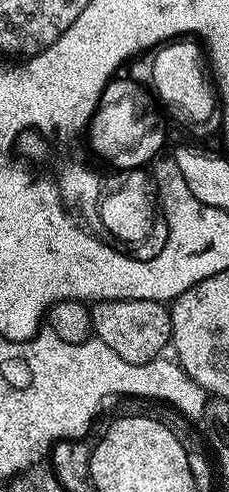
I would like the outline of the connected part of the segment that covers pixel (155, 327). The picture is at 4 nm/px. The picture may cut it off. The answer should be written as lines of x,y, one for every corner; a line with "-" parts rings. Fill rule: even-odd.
96,300
90,304
90,313
96,339
104,342
108,350
116,350
124,362
146,364
149,360
159,359
165,348
167,351
170,344
170,310
161,300

